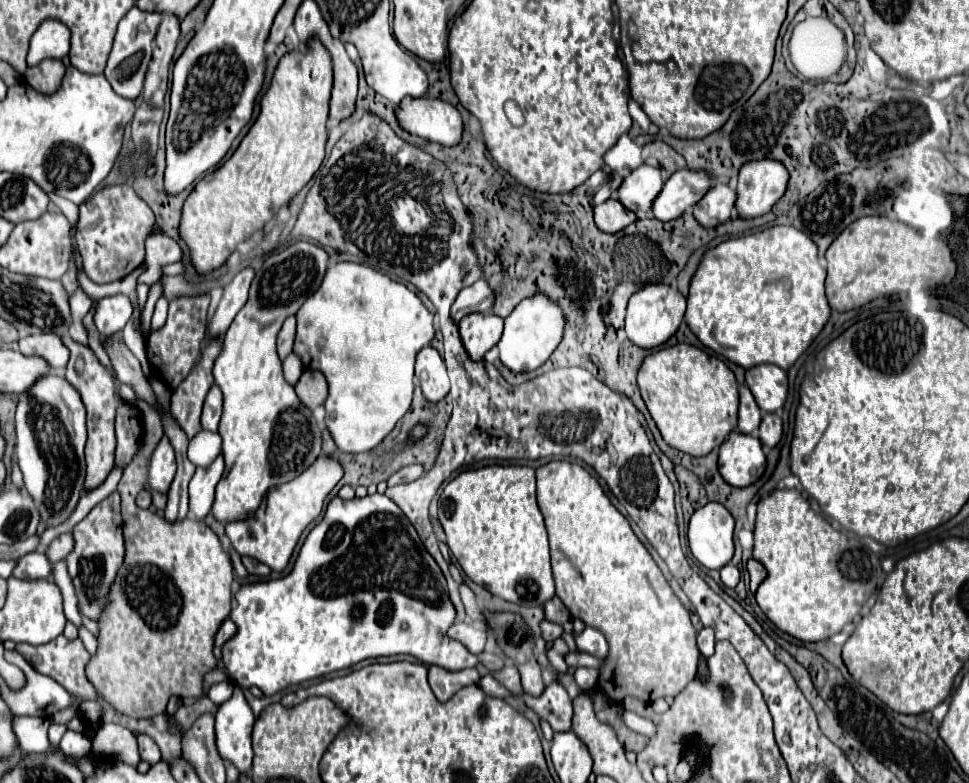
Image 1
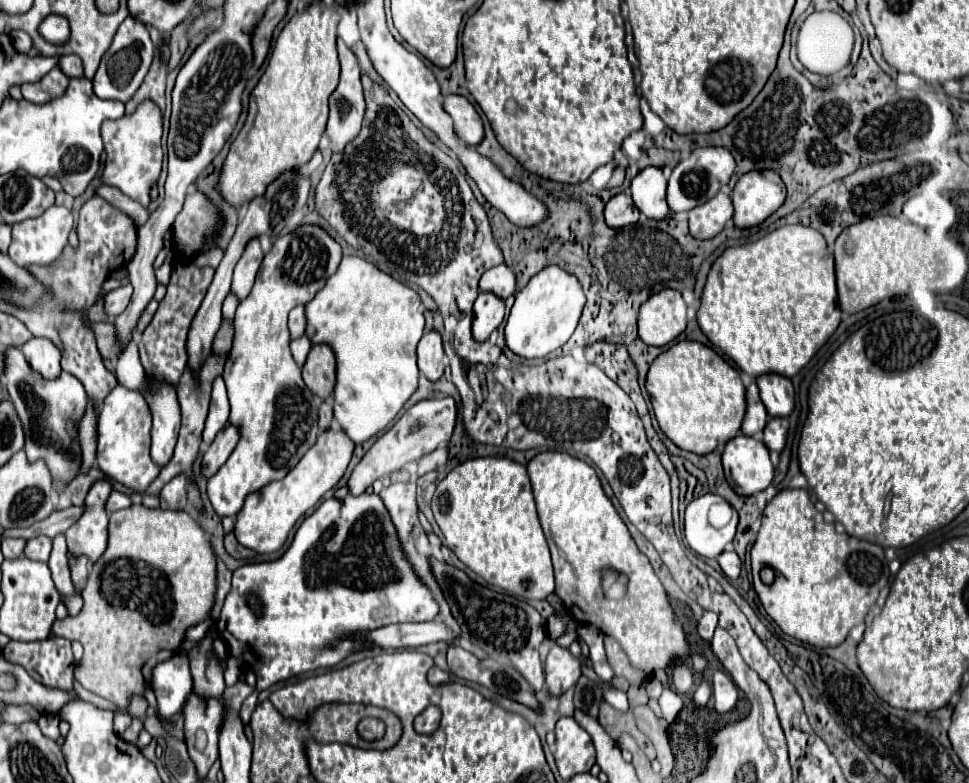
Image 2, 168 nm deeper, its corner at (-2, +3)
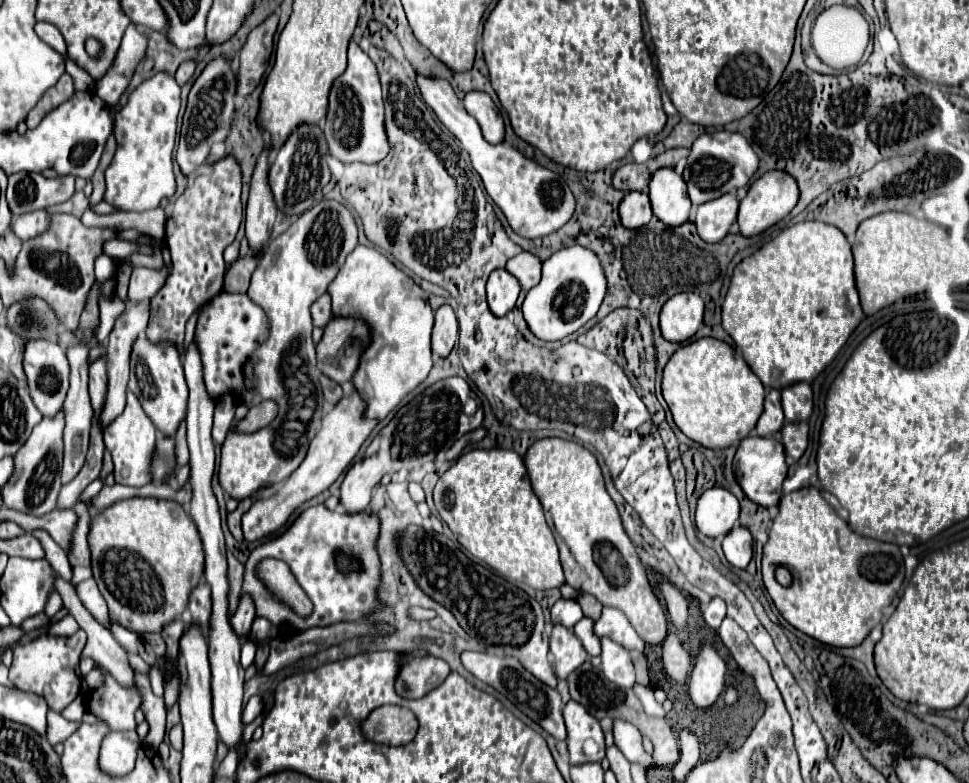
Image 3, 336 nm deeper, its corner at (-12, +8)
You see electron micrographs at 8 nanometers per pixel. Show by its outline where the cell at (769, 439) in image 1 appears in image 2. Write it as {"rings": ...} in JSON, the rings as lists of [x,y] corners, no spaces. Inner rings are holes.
{"rings":[[[772,417],[764,427],[764,443],[772,451],[782,451],[786,445],[788,433],[788,419],[786,417]]]}

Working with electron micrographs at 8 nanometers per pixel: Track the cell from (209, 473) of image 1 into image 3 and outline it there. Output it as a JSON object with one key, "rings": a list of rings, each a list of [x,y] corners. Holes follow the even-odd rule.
{"rings":[[[264,400],[256,406],[250,406],[246,418],[236,422],[236,430],[238,432],[256,432],[256,430],[264,428],[266,424],[270,424],[270,420],[274,420],[276,414],[278,414],[278,404],[274,404],[274,400]]]}

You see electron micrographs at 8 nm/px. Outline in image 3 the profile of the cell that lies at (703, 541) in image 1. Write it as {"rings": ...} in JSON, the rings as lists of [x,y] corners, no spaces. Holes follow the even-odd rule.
{"rings":[[[714,486],[698,500],[696,526],[700,534],[722,540],[722,536],[726,536],[738,524],[738,514],[740,504],[736,496],[720,486]]]}

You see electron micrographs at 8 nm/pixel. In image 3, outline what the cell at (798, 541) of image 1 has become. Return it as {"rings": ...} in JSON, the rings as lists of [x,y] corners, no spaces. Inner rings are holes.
{"rings":[[[810,486],[780,500],[780,512],[770,528],[762,558],[764,586],[778,612],[814,640],[850,648],[864,642],[872,628],[882,625],[882,610],[892,604],[904,582],[904,558],[896,544],[858,536],[836,510]],[[778,566],[794,568],[800,576],[790,588],[774,580]]]}

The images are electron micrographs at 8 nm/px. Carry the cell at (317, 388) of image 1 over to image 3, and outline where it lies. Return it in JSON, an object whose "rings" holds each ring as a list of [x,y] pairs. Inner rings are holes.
{"rings":[[[334,316],[326,328],[324,328],[324,336],[316,346],[316,354],[318,354],[318,368],[322,374],[326,374],[328,378],[332,378],[338,384],[350,382],[352,376],[358,370],[360,358],[364,354],[364,350],[370,346],[372,342],[372,332],[370,326],[364,320],[356,320],[356,318],[344,318],[344,316]]]}

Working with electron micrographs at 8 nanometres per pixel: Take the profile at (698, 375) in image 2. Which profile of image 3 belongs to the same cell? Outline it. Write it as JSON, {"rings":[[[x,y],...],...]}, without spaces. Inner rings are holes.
{"rings":[[[700,338],[678,348],[664,368],[662,394],[676,426],[704,448],[728,448],[746,438],[762,410],[766,390],[744,358],[726,342]]]}

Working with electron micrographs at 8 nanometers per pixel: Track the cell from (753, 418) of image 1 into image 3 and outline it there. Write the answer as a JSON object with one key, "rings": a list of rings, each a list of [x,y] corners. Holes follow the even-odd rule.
{"rings":[[[770,390],[764,402],[764,412],[756,424],[758,436],[776,436],[784,424],[784,412],[780,404],[780,392]]]}

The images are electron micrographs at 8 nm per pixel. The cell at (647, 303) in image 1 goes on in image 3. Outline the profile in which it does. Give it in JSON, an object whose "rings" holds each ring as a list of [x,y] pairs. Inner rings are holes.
{"rings":[[[694,292],[672,296],[660,312],[662,336],[670,342],[686,342],[704,320],[704,300]]]}

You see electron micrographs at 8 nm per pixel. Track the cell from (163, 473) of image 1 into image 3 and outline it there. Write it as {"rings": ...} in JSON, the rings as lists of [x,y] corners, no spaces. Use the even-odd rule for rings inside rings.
{"rings":[[[138,336],[134,340],[134,352],[130,354],[130,380],[128,390],[134,392],[150,416],[154,426],[166,434],[174,436],[178,424],[186,418],[186,404],[188,404],[188,388],[180,364],[180,354],[174,344],[150,344],[146,336]]]}

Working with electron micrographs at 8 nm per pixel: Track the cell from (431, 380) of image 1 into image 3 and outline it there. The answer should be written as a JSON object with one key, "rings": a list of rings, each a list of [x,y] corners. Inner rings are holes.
{"rings":[[[444,304],[436,310],[436,324],[432,330],[432,352],[438,358],[446,358],[458,340],[458,320],[452,306]]]}

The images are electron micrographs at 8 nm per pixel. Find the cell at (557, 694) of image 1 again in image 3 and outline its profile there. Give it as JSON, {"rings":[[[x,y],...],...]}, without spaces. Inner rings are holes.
{"rings":[[[554,624],[552,628],[550,652],[554,654],[554,666],[558,678],[566,678],[570,672],[582,666],[582,662],[588,656],[580,640],[574,636],[574,632],[570,628],[564,628],[562,624]]]}

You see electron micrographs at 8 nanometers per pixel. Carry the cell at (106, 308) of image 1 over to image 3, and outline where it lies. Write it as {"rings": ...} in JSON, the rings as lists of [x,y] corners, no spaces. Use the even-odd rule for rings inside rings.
{"rings":[[[164,264],[160,270],[154,268],[134,268],[130,276],[128,296],[132,302],[146,302],[150,300],[166,282],[170,268]]]}

